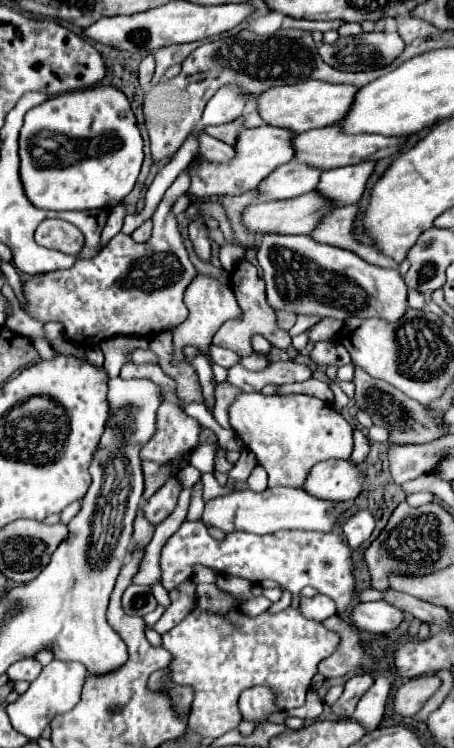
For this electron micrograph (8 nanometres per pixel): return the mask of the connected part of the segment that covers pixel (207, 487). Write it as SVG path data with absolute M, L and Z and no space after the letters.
M204 474L204 476L202 476L202 484L204 484L202 494L205 503L215 497L232 494L232 492L236 490L234 486L220 486L220 484L218 484L218 480L214 478L214 474Z

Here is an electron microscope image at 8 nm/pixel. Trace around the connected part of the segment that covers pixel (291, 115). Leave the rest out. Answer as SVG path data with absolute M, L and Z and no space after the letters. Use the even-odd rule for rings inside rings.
M306 80L292 86L270 88L262 96L256 96L254 100L266 124L292 128L296 134L302 134L306 130L324 128L328 124L338 124L340 120L344 120L354 104L356 92L358 92L358 86L352 86L352 84L328 84L322 80Z

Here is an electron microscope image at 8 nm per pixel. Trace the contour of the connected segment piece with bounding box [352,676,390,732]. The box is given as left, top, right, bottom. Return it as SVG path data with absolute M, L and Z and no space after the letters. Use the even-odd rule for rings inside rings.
M378 676L374 686L360 698L352 720L356 720L364 732L372 732L374 728L380 726L384 710L386 710L386 702L388 702L388 694L390 694L390 682L386 676Z

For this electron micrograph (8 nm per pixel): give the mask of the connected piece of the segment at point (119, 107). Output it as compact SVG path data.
M96 86L48 98L24 116L20 132L20 180L28 200L42 210L92 210L112 208L122 202L136 184L142 154L142 136L126 96L112 86Z

